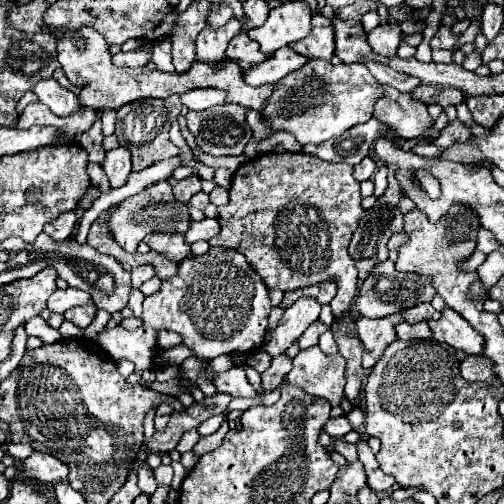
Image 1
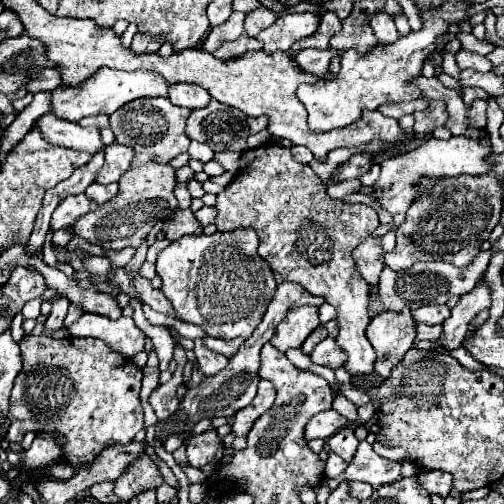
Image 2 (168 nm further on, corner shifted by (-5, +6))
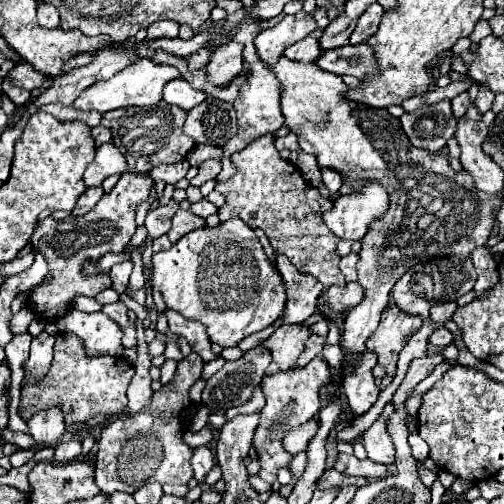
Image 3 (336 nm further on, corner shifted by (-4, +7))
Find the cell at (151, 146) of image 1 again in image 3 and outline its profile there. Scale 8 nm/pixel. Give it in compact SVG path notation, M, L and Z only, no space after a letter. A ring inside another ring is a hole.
M158 103L150 109L116 109L106 113L112 123L112 141L128 161L128 169L152 171L162 163L178 163L194 147L194 141L182 133L186 111Z

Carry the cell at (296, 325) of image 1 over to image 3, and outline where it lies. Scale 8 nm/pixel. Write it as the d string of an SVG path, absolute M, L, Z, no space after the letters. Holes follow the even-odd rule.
M292 323L292 325L278 327L266 339L266 347L272 351L272 361L278 363L282 371L290 369L290 365L302 353L308 337L310 337L310 327L304 323Z

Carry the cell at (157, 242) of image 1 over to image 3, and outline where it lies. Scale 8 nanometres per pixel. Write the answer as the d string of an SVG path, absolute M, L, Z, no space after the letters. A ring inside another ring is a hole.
M178 209L176 215L172 217L172 229L168 231L168 239L170 239L170 241L178 241L178 237L182 237L182 235L194 231L194 229L200 229L200 227L204 227L204 225L206 225L204 219L196 217L196 215L190 213L190 211Z

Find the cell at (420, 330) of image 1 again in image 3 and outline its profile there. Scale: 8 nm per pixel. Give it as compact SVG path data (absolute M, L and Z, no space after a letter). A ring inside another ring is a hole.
M440 327L440 329L436 329L432 335L430 335L430 343L432 345L436 345L436 347L446 347L446 345L450 345L452 343L452 333L446 329L446 327Z

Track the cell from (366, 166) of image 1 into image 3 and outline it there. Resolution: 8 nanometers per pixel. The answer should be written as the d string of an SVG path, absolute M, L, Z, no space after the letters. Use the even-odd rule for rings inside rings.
M322 169L322 181L330 193L338 193L344 183L344 177L340 173L334 173L334 169Z

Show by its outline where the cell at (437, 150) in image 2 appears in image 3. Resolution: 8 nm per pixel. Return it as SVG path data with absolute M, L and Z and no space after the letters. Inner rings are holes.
M378 181L362 187L356 193L340 195L332 211L324 213L326 227L342 239L362 239L368 227L382 219L390 207L390 193Z

